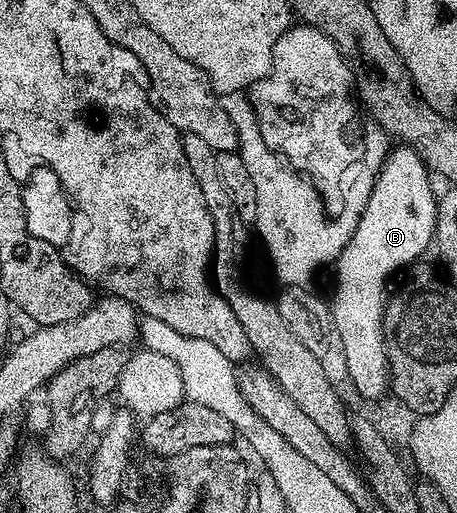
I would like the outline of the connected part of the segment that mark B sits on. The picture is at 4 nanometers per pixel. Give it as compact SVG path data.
M404 145L394 146L385 157L367 201L360 208L357 224L347 245L341 250L340 257L335 260L337 280L333 283L333 299L331 298L333 330L339 343L341 339L340 358L346 359L349 367L353 367L353 379L357 379L357 387L361 387L361 391L375 393L381 391L381 387L385 387L385 363L389 360L385 353L385 334L381 328L387 302L385 282L400 267L405 269L416 264L420 260L417 258L428 247L430 250L437 233L438 196L435 191L433 195L429 179L431 180L431 172L419 157L419 153Z

